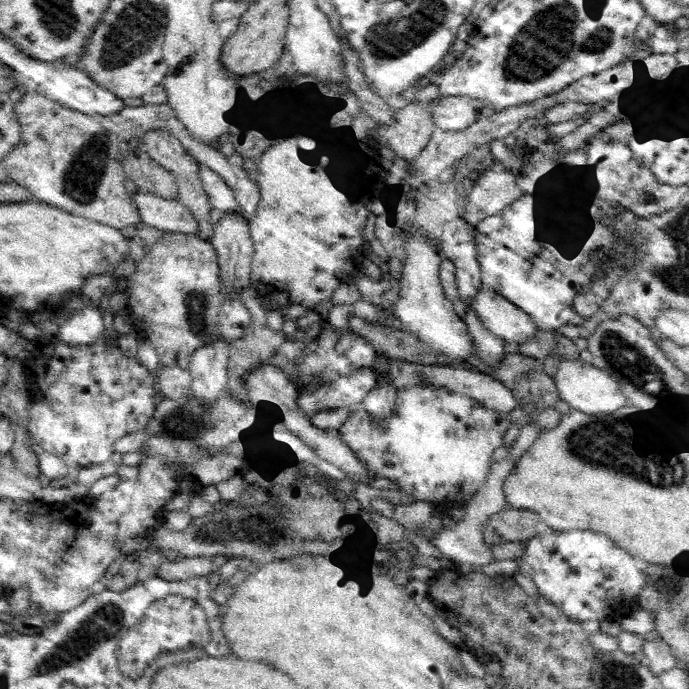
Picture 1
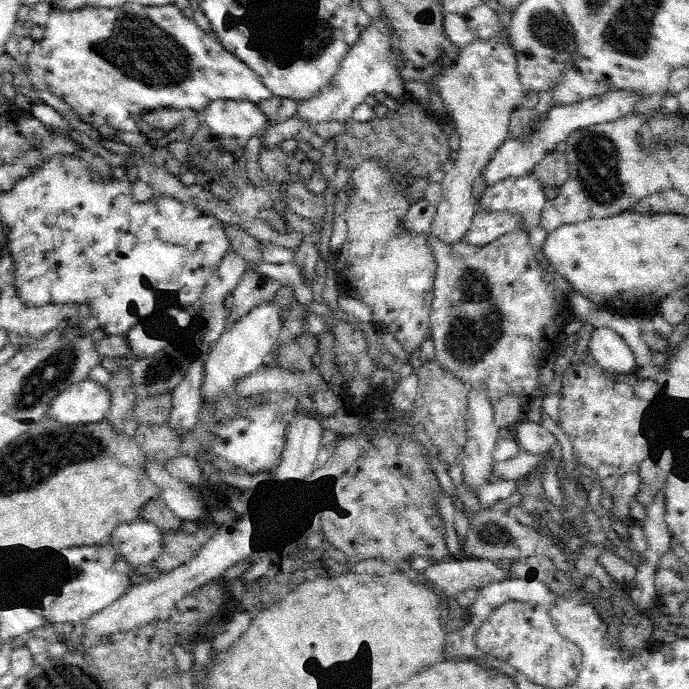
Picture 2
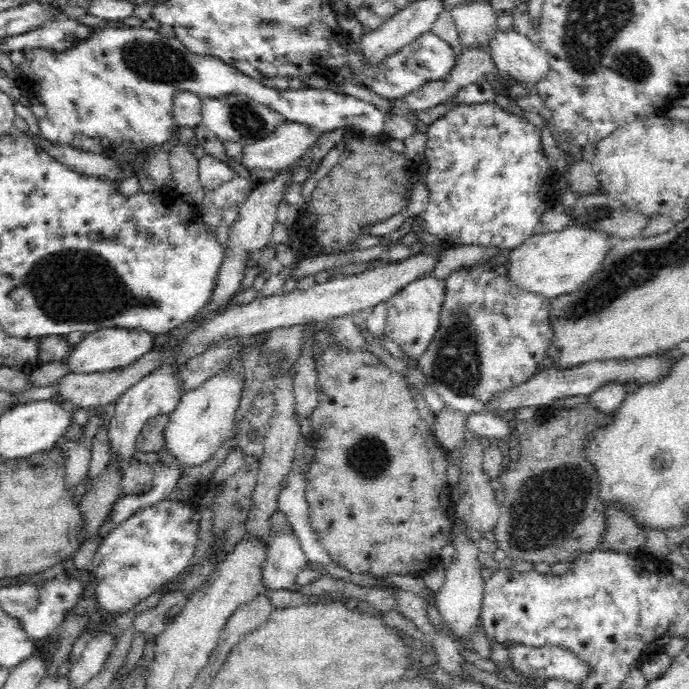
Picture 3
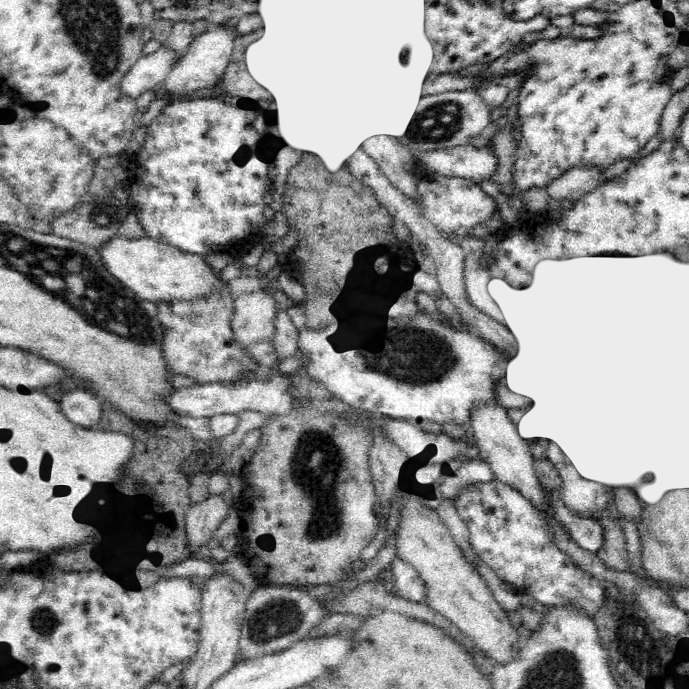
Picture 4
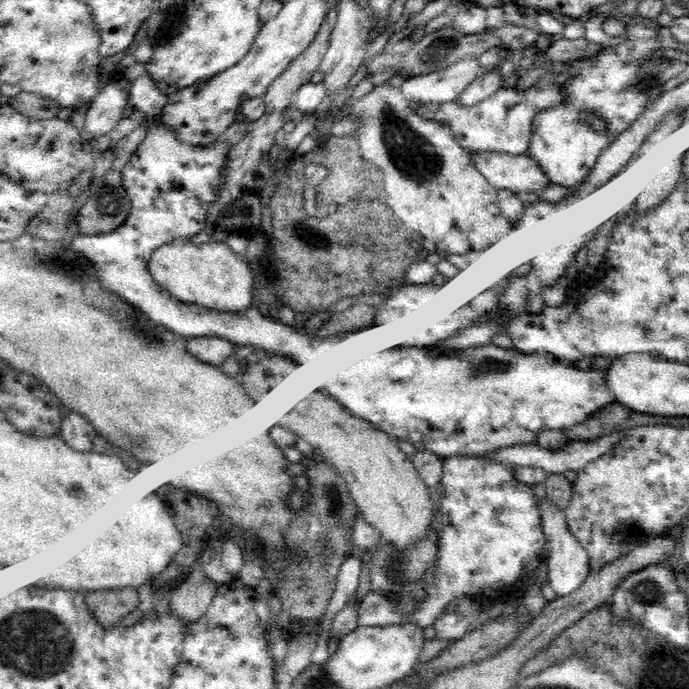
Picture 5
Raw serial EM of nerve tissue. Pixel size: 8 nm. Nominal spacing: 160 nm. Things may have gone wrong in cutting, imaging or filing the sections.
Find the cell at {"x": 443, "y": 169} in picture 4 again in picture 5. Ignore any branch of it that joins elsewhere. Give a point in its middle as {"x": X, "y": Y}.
{"x": 519, "y": 173}

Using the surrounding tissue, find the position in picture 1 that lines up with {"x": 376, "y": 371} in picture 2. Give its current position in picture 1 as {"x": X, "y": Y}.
{"x": 312, "y": 371}

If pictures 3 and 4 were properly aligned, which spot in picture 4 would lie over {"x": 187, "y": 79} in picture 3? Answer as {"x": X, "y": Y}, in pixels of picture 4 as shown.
{"x": 501, "y": 79}

